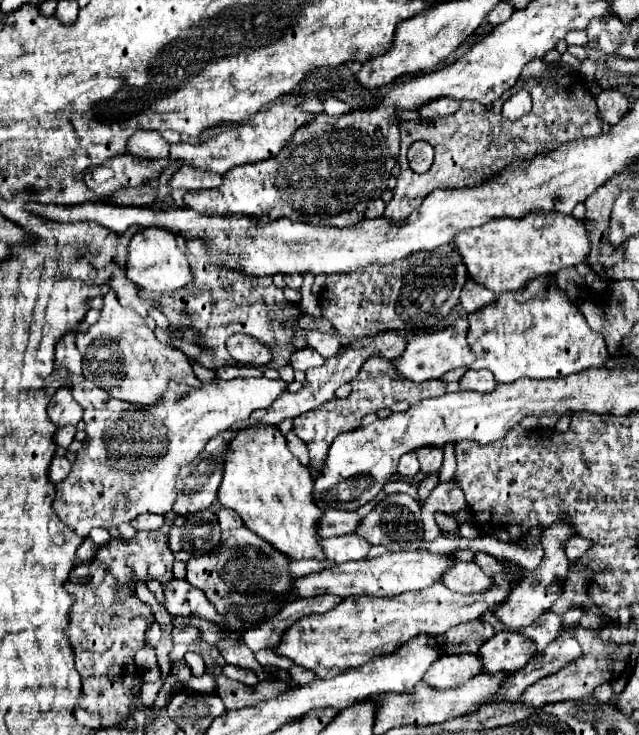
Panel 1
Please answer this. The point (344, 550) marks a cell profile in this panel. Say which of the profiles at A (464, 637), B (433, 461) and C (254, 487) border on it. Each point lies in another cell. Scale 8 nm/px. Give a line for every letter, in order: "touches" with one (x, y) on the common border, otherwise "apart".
A: apart
B: apart
C: touches (323, 549)

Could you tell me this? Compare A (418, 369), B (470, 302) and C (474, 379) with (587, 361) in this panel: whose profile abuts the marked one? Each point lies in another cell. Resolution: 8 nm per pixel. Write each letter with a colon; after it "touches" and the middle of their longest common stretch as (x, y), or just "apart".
A: touches (469, 342)
B: touches (485, 307)
C: touches (488, 370)

